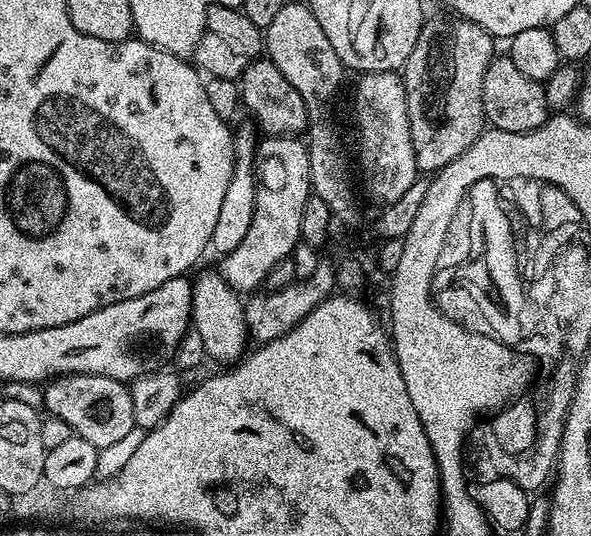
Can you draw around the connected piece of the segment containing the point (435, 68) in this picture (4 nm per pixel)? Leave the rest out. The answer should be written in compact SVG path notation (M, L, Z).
M460 17L430 18L403 68L407 117L417 170L436 173L459 157L486 130L483 77L495 57L495 40L479 25Z

